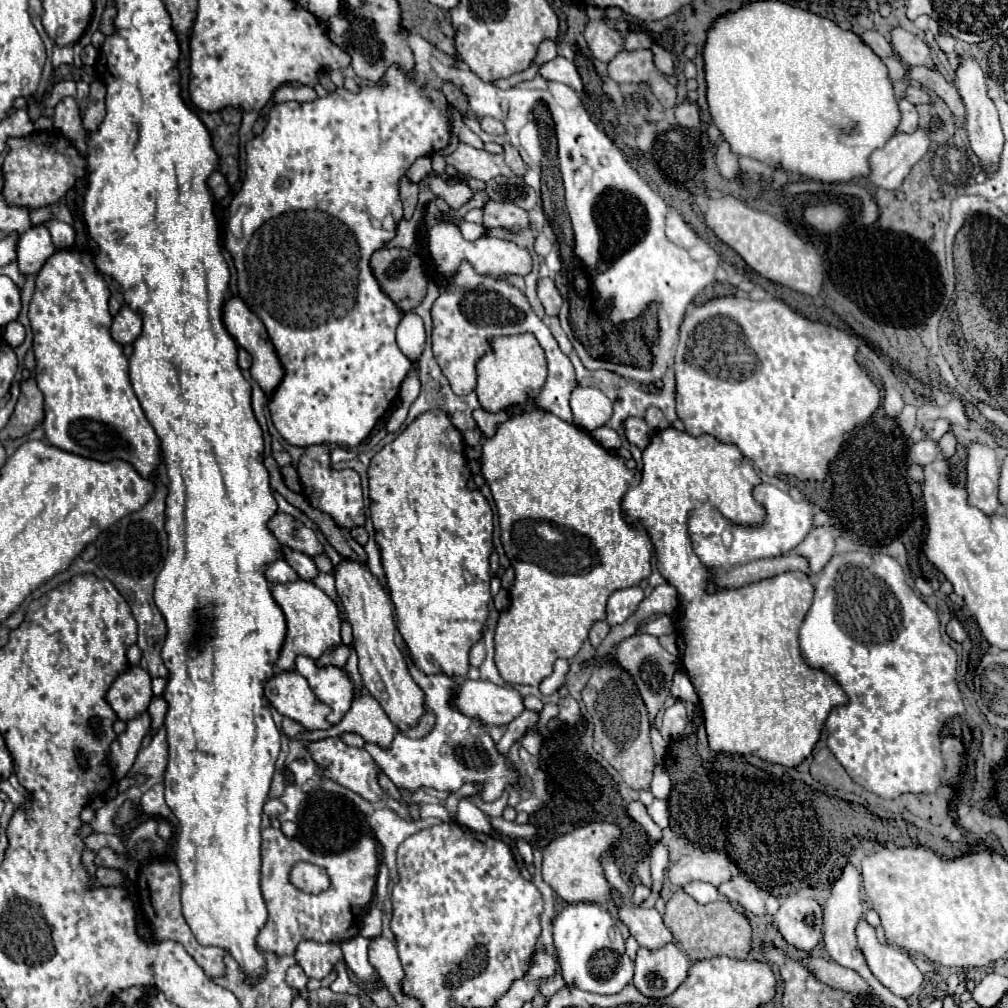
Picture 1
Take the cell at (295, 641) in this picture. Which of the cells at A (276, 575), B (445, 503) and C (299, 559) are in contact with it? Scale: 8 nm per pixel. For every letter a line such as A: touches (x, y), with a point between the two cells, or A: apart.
A: touches (285, 582)
B: apart
C: touches (305, 580)

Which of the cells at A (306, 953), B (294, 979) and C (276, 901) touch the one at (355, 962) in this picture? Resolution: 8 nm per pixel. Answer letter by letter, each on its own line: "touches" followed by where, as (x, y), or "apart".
A: touches (341, 950)
B: apart
C: touches (350, 938)

